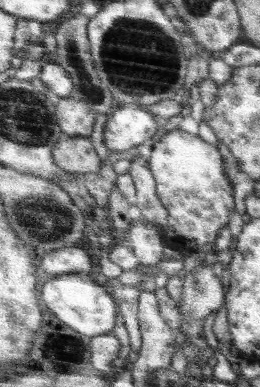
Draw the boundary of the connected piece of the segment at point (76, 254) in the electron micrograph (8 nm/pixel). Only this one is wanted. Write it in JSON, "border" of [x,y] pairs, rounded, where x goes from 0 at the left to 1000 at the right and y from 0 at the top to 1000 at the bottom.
{"border":[[[250,638],[181,651],[162,682],[173,703],[204,713],[281,705],[338,711],[365,687],[350,656],[308,638]]]}

